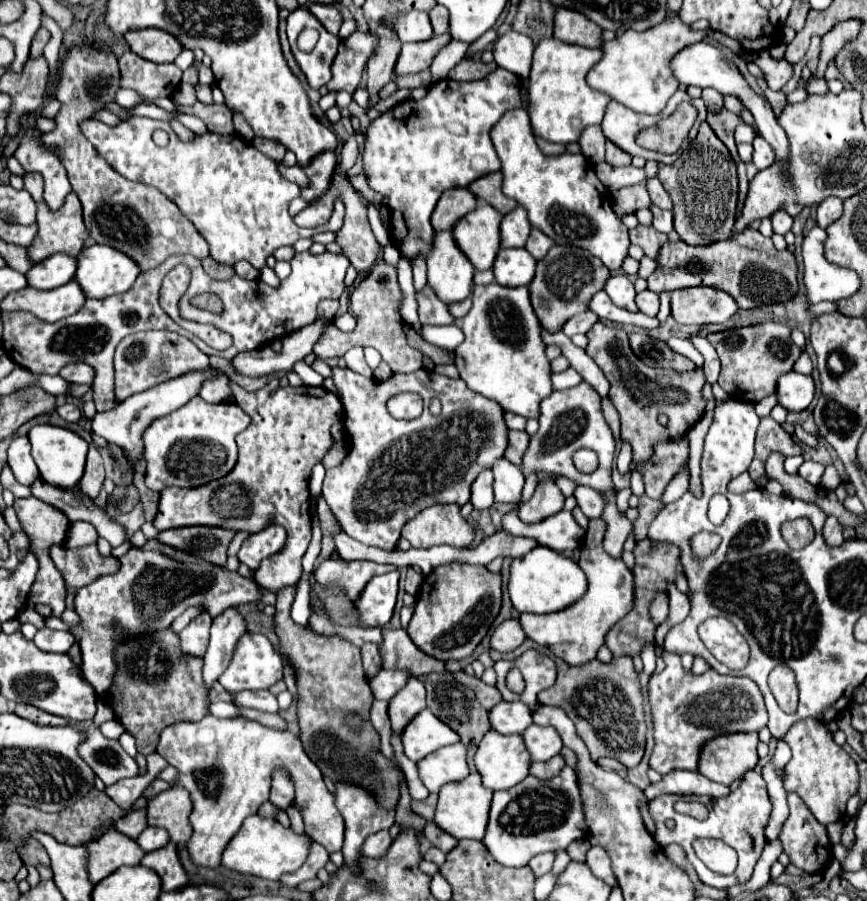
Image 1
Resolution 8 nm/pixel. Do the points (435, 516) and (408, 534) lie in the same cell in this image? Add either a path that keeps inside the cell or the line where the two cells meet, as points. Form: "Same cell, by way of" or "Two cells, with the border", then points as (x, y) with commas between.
Same cell, by way of (421, 525)

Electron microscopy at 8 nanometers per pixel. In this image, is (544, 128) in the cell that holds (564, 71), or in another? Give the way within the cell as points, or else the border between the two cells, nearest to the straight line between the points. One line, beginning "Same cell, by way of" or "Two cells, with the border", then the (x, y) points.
Same cell, by way of (540, 119)

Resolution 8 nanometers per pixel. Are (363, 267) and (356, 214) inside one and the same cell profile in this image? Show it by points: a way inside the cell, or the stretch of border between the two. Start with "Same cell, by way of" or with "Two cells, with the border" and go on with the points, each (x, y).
Same cell, by way of (370, 247)

